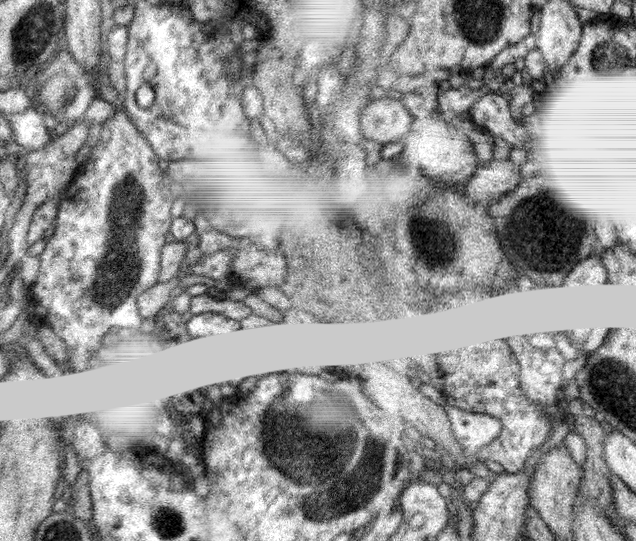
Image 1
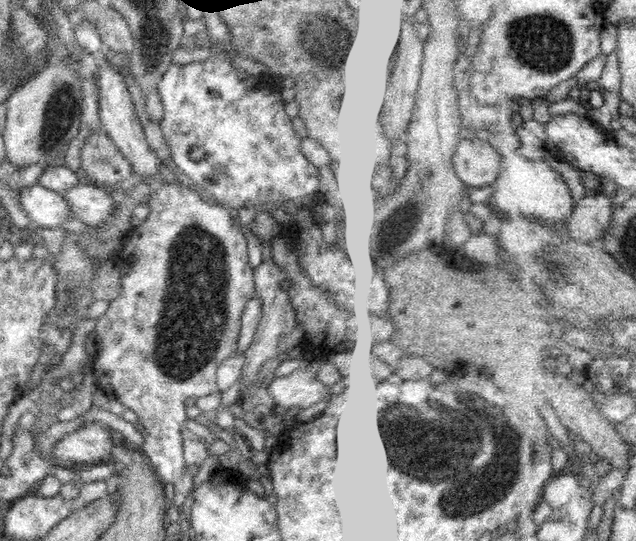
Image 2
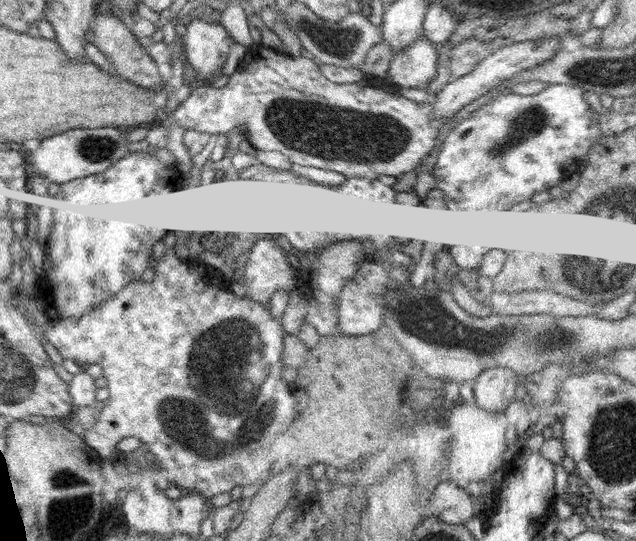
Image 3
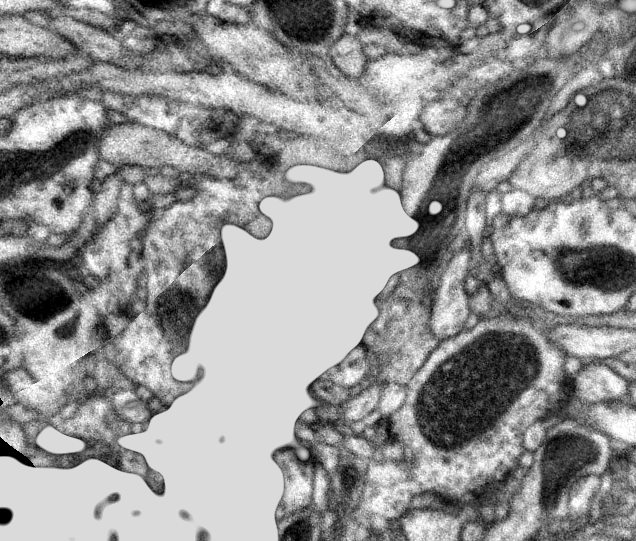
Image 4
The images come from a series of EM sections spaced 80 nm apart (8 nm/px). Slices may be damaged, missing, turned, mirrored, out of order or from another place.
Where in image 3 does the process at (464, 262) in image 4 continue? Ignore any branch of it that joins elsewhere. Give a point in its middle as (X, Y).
(360, 192)

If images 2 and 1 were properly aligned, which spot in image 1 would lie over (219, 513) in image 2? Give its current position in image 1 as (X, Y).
(133, 498)

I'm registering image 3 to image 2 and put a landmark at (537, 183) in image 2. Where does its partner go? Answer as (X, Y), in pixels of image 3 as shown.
(486, 452)

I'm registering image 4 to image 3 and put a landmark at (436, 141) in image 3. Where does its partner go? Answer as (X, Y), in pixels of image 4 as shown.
(546, 317)

